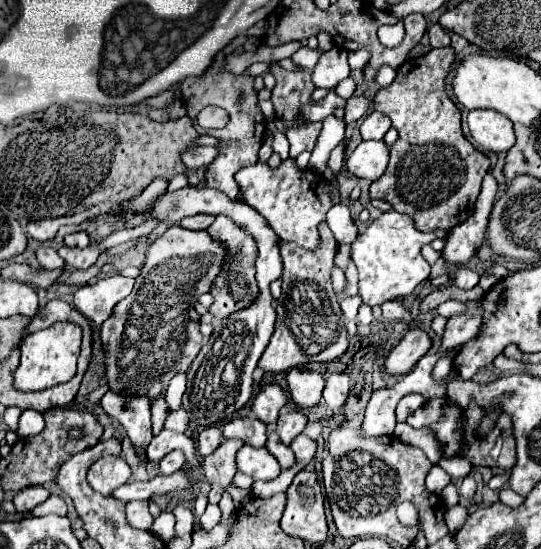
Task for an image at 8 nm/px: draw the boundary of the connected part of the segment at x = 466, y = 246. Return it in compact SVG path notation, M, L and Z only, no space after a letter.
M487 173L473 215L461 225L453 227L453 231L447 237L447 245L441 255L447 259L449 265L467 263L471 257L475 257L475 247L483 243L485 227L495 203L495 193L497 193L497 181L491 173Z

